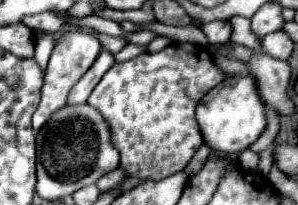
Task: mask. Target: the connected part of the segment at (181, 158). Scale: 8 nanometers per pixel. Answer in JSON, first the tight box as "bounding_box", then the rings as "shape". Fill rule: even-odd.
{"bounding_box":[88,43,226,181],"shape":[[[172,43],[158,53],[142,53],[108,69],[88,97],[88,105],[108,123],[126,177],[160,181],[188,165],[204,143],[194,117],[196,105],[224,77],[226,73],[212,61],[210,51],[194,43]]]}

